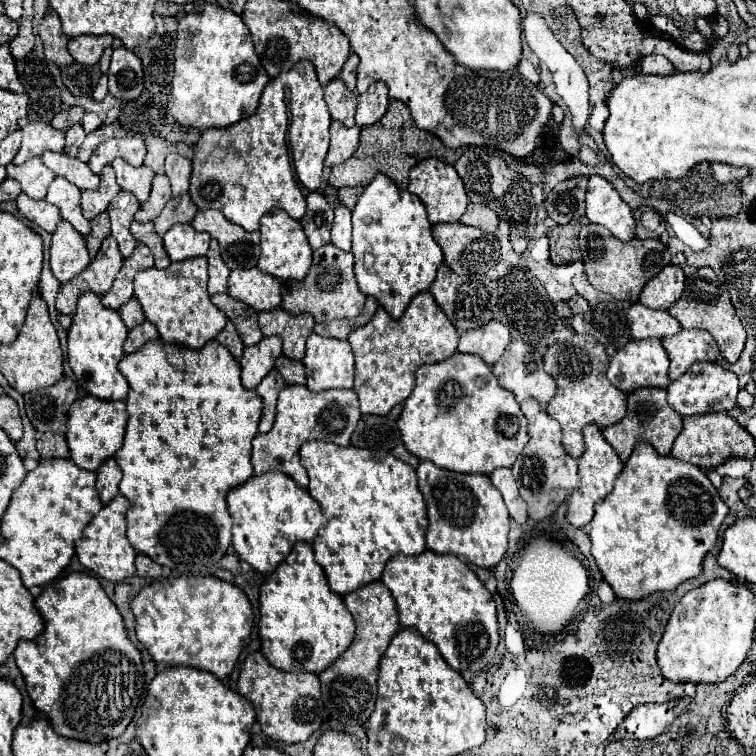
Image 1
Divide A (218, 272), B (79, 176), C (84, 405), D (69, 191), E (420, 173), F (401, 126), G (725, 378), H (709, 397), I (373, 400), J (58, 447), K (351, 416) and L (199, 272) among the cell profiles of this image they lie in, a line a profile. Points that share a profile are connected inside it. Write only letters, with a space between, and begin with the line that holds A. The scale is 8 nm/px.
A
B
C
D
E
F
G H
I
J
K
L

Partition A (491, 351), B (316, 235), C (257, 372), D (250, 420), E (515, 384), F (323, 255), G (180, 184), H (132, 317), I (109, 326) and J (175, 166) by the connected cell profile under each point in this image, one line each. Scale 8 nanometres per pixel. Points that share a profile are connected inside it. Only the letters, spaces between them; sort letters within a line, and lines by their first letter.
A
B
C
D
E
F
G J
H
I

